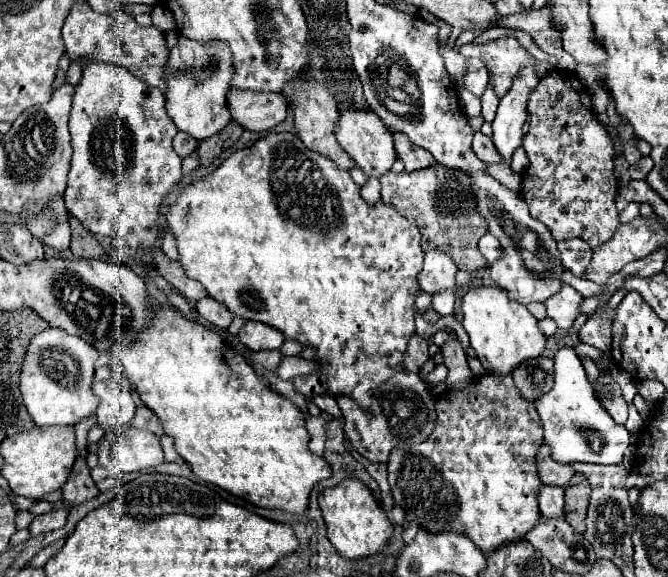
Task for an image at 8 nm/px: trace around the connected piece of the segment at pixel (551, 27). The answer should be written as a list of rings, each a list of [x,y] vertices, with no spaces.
[[[549,8],[527,10],[527,12],[513,14],[513,16],[503,16],[497,22],[497,26],[507,26],[507,28],[529,32],[533,36],[535,44],[543,52],[557,58],[557,64],[561,70],[573,70],[577,66],[577,62],[561,48],[559,30],[555,30],[555,22],[551,22],[551,10]]]

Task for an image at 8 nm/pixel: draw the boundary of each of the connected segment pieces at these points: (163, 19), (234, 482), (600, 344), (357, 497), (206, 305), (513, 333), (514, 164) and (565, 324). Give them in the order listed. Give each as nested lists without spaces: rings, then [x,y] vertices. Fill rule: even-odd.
[[[157,4],[155,10],[151,12],[151,18],[153,18],[153,24],[155,24],[159,30],[163,30],[163,32],[175,30],[177,27],[173,14],[169,14],[169,10],[163,8],[163,6],[159,6],[159,4]]]
[[[155,306],[153,310],[155,314],[155,324],[149,326],[147,330],[143,330],[139,342],[131,344],[131,346],[119,346],[119,348],[113,348],[109,354],[111,354],[111,366],[115,368],[117,364],[123,366],[129,382],[135,386],[139,398],[157,414],[163,430],[167,436],[171,436],[175,440],[175,450],[177,454],[181,454],[185,458],[185,462],[189,464],[189,468],[193,470],[193,474],[205,482],[211,482],[223,490],[227,490],[229,494],[233,496],[239,496],[255,506],[263,506],[263,508],[279,508],[283,512],[289,512],[289,514],[305,514],[307,512],[307,506],[309,506],[309,494],[313,490],[313,486],[323,480],[323,478],[329,478],[331,476],[331,466],[315,456],[313,452],[309,452],[307,444],[309,444],[309,432],[305,428],[305,416],[303,412],[299,412],[299,408],[295,404],[291,404],[291,400],[283,398],[281,394],[275,394],[269,386],[265,386],[259,376],[255,374],[255,370],[247,364],[247,360],[241,356],[241,354],[235,354],[233,350],[229,350],[223,340],[219,338],[219,334],[203,328],[201,324],[197,322],[189,322],[185,320],[173,306]]]
[[[605,310],[599,316],[589,316],[585,326],[579,330],[579,340],[585,344],[593,344],[603,352],[609,352],[613,342],[613,330],[611,330],[613,318],[615,310]]]
[[[345,480],[339,486],[325,490],[319,496],[319,506],[327,524],[327,538],[347,560],[379,554],[393,536],[393,522],[387,518],[387,514],[383,514],[383,508],[375,502],[369,488],[359,480]]]
[[[209,296],[203,298],[203,300],[199,300],[199,302],[195,304],[195,308],[197,308],[197,312],[199,312],[209,324],[213,324],[215,328],[227,330],[229,324],[233,322],[233,314],[227,312],[227,308],[219,306],[219,302],[213,300],[213,298],[209,298]]]
[[[475,286],[463,296],[463,328],[469,334],[471,348],[475,350],[481,366],[489,374],[511,374],[529,358],[539,358],[545,350],[545,336],[537,326],[537,320],[529,310],[507,298],[507,292],[501,288]]]
[[[519,146],[519,148],[515,150],[513,158],[511,158],[511,170],[513,170],[513,172],[517,172],[517,174],[521,174],[521,172],[527,168],[527,164],[529,164],[527,154],[525,154],[525,150]]]
[[[565,284],[557,294],[547,298],[545,316],[555,320],[561,330],[567,330],[573,324],[573,320],[577,318],[577,314],[579,314],[577,306],[579,306],[581,300],[583,300],[583,296],[579,296],[571,286]]]

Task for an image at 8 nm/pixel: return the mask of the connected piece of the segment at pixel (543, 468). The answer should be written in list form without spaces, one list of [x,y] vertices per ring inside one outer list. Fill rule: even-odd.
[[[545,444],[541,446],[539,456],[537,456],[537,468],[539,468],[539,478],[541,478],[543,484],[559,486],[559,488],[567,488],[571,484],[573,474],[575,474],[571,464],[553,462],[551,450],[547,450]]]

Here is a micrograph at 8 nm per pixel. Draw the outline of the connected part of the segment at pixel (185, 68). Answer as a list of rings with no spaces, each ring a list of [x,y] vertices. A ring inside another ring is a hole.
[[[183,36],[169,52],[169,64],[163,70],[163,78],[167,82],[167,112],[173,118],[177,130],[189,134],[197,142],[207,140],[231,122],[231,114],[225,102],[229,80],[235,72],[231,64],[231,52],[223,42],[199,44]]]

